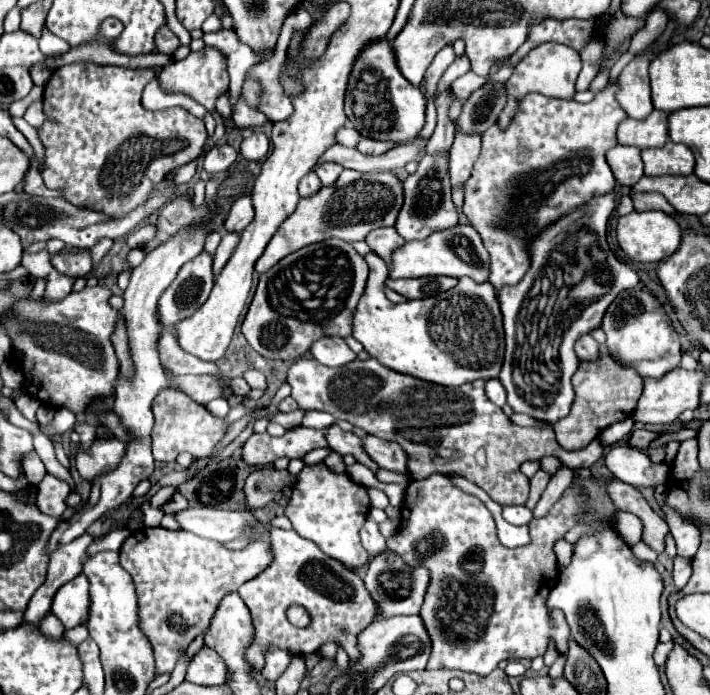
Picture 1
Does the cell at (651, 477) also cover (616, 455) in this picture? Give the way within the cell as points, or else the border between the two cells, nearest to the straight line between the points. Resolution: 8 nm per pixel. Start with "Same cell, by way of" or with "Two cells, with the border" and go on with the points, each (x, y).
Same cell, by way of (647, 480)

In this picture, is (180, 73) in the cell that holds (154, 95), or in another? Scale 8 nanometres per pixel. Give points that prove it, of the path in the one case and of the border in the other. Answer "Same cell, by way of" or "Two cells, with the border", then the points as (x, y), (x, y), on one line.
Two cells, with the border (157, 76), (159, 77), (160, 85), (164, 89), (171, 92), (187, 93), (208, 111)

